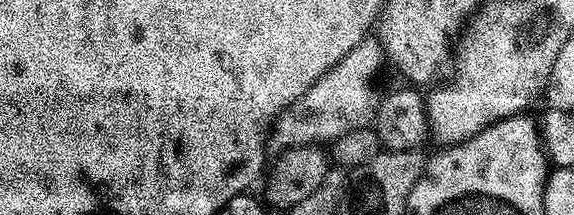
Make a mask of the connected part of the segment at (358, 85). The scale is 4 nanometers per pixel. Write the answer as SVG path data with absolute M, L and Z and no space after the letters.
M377 38L360 40L342 60L335 62L331 70L324 72L318 80L295 102L288 104L273 122L267 144L274 153L280 154L289 148L301 148L305 144L320 145L321 140L337 141L345 132L367 128L375 120L375 96L373 79L381 64L386 63L385 51Z

